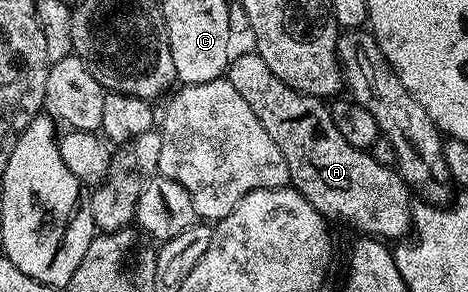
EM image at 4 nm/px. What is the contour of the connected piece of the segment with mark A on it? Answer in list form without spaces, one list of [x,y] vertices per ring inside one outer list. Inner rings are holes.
[[[256,53],[235,54],[230,60],[228,78],[232,89],[236,89],[236,93],[240,93],[244,101],[248,101],[260,125],[268,129],[268,137],[272,137],[280,153],[284,153],[284,161],[288,161],[290,170],[290,183],[321,215],[325,215],[330,221],[339,219],[340,222],[355,227],[363,236],[377,237],[383,241],[402,241],[411,234],[410,187],[394,167],[380,165],[380,161],[372,158],[369,150],[361,151],[348,145],[348,141],[340,137],[340,129],[336,129],[332,121],[329,106],[319,96],[305,95],[303,91],[284,85],[284,81],[280,81],[280,77],[276,77],[276,73],[272,73],[272,69],[268,69],[268,65],[264,65],[264,61]]]

